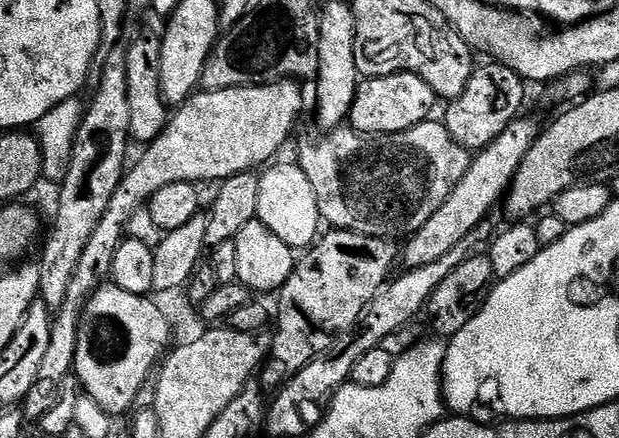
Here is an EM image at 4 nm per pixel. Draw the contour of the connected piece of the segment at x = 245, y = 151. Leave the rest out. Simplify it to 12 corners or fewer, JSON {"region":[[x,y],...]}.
{"region":[[300,82],[196,91],[124,172],[21,405],[42,422],[75,368],[79,316],[127,221],[182,181],[266,166]]}

